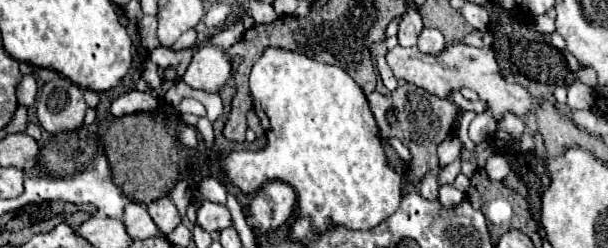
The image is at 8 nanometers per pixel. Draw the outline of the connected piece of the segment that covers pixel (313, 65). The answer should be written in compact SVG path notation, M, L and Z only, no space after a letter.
M267 49L263 53L263 57L253 65L251 69L251 77L249 77L249 85L251 85L251 97L255 103L255 112L264 128L267 136L267 147L259 149L259 151L233 151L227 157L225 163L225 171L229 175L229 179L243 191L243 193L253 193L259 187L263 187L265 181L285 181L289 183L295 191L297 191L297 207L299 207L299 215L301 217L309 217L313 221L315 231L327 231L327 227L335 227L335 225L343 225L347 229L373 229L377 227L383 219L387 219L389 215L393 215L401 203L401 177L389 167L387 159L385 159L385 151L379 139L379 129L375 123L375 117L369 109L367 97L363 93L363 89L341 69L335 65L327 65L327 63L319 63L307 55L301 53L293 53L293 51L283 51L283 49Z

